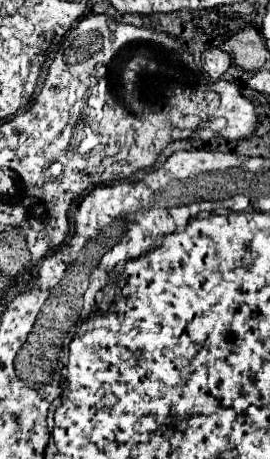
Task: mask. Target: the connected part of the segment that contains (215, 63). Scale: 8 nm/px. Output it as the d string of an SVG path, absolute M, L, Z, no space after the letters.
M208 49L202 55L202 67L212 77L212 81L216 81L230 67L230 55L222 49Z

